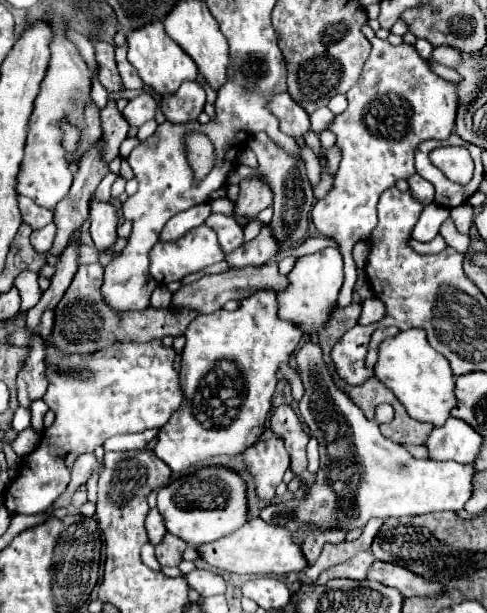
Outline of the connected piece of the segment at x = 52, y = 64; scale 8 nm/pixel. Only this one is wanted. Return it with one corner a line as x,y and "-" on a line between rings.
55,32
55,38
51,42
51,60
47,66
47,74
41,82
41,92
35,100
35,110
29,122
25,158
21,162
21,172
17,178
17,192
21,196
31,198
35,204
47,210
53,210
57,202
65,198
73,182
67,154
65,148
61,146
61,138
63,138
61,120
73,122
75,126
83,122
87,96
91,94
91,78
93,78
93,70
85,64
75,44
67,36

